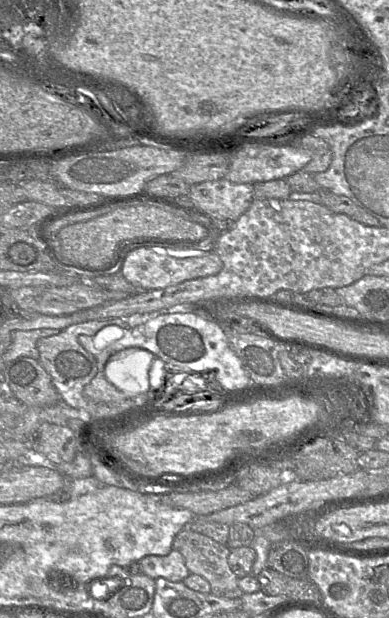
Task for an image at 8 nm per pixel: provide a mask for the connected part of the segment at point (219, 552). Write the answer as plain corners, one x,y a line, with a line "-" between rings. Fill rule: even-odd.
184,527
175,536
173,549
182,554
190,574
199,575
209,582
213,595
241,598
244,592
228,563
231,549
189,527

